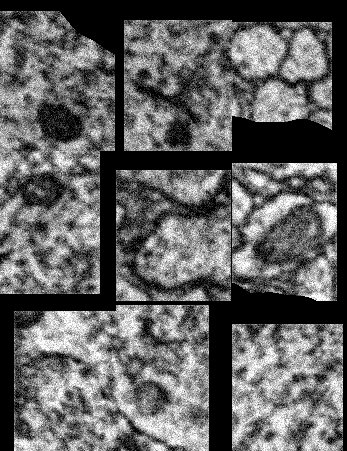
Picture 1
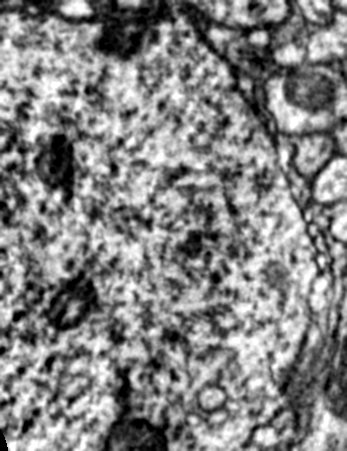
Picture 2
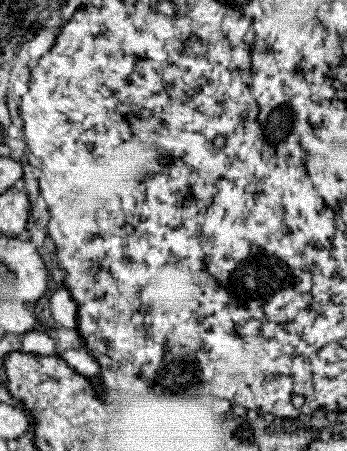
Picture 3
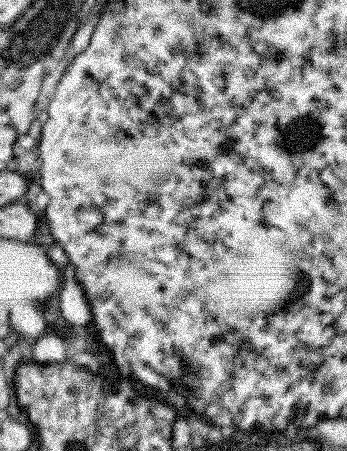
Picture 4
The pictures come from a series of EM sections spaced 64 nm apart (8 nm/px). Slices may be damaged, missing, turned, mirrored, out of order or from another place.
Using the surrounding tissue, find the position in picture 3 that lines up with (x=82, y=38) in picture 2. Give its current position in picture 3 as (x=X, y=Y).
(x=215, y=379)

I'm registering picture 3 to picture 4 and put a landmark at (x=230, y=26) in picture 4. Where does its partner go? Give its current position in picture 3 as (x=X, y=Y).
(x=210, y=27)

